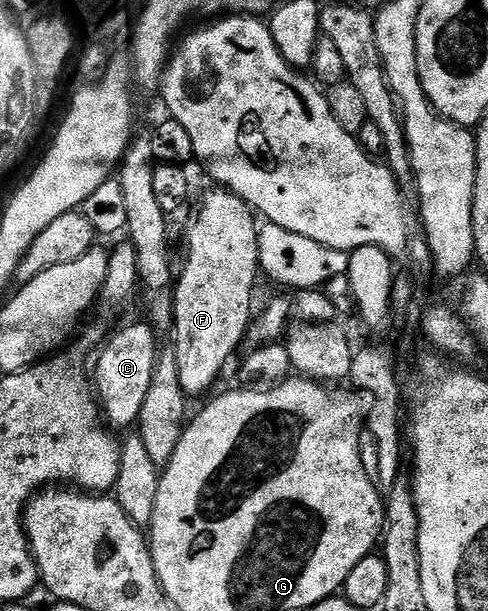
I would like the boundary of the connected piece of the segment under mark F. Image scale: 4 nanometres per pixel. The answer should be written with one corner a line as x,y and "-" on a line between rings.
212,186
200,200
196,217
188,224
184,240
188,243
188,257
184,269
178,272
174,284
174,333
176,332
176,361
180,385
185,396
195,398
208,392
216,384
220,371
236,352
236,347
245,343
248,325
254,319
252,312
252,291
258,277
258,220
252,207
227,188

